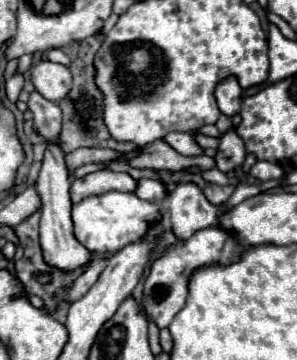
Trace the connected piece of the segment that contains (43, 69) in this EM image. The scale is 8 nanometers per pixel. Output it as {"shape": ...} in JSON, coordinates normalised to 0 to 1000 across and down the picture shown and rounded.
{"shape":[[[135,167],[108,183],[108,233],[148,272],[195,283],[236,256],[242,211],[236,194],[209,178]]]}

